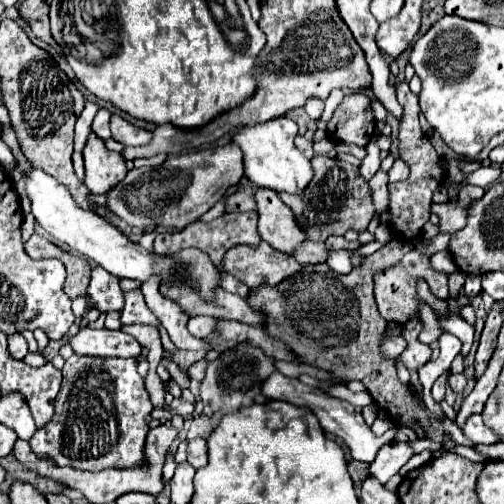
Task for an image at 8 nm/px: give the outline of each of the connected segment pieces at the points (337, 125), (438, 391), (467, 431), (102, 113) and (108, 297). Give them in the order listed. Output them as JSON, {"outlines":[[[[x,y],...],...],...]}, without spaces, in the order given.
{"outlines":[[[[348,95],[328,123],[328,133],[342,143],[366,147],[376,131],[376,119],[370,101],[364,95]]],[[[450,369],[444,371],[444,373],[436,379],[436,383],[434,383],[434,387],[432,387],[432,397],[434,397],[436,401],[442,401],[442,399],[444,399],[444,391],[446,391],[448,377],[450,377]]],[[[472,415],[472,417],[466,421],[462,433],[464,433],[470,441],[474,441],[474,443],[478,443],[478,445],[480,445],[480,443],[492,445],[492,443],[498,443],[498,441],[500,441],[500,437],[498,437],[490,427],[484,425],[484,421],[482,421],[480,415]]],[[[100,109],[98,115],[94,117],[92,131],[94,131],[102,141],[106,141],[106,139],[110,137],[110,113],[108,113],[106,109]]],[[[102,267],[92,269],[92,281],[88,287],[88,297],[92,307],[100,313],[108,311],[122,311],[124,305],[124,291],[120,287],[120,277],[106,273]]]]}

